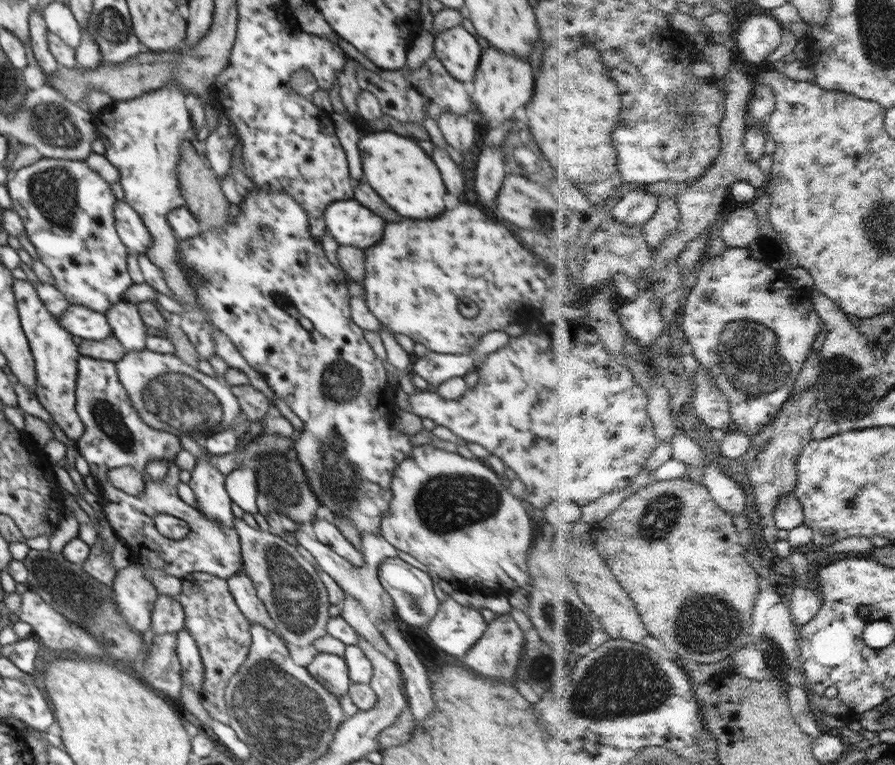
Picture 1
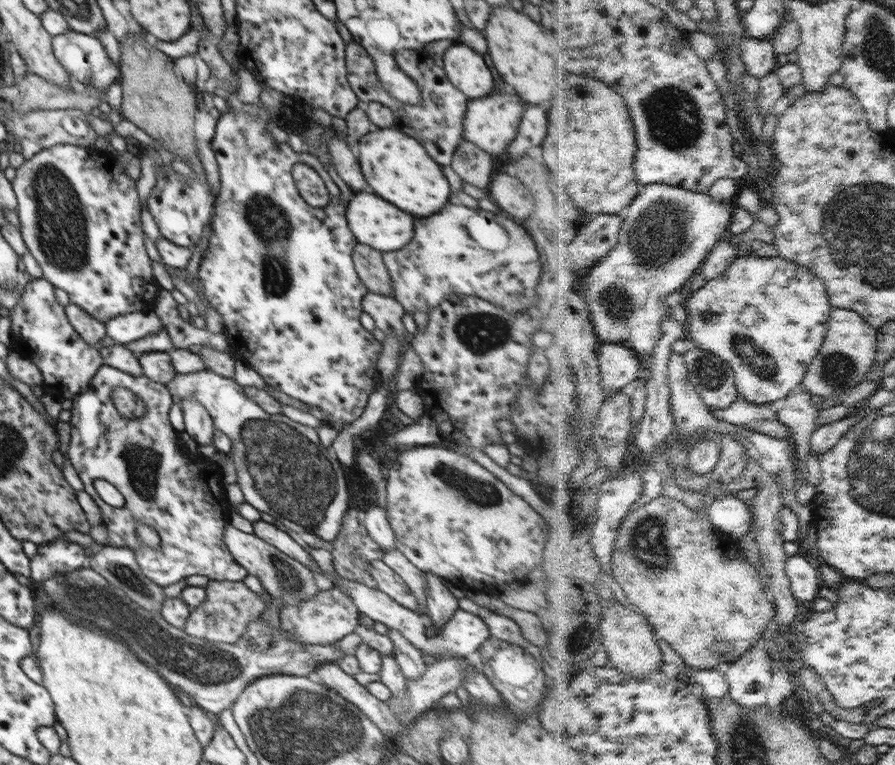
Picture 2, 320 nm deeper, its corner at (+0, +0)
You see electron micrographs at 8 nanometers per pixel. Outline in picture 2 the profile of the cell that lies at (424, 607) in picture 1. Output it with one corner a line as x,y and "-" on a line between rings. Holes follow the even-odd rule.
370,505
364,513
364,526
368,536
380,546
385,554
396,550
396,536
392,531
388,517
387,508
380,505

